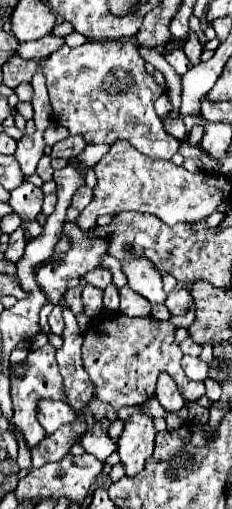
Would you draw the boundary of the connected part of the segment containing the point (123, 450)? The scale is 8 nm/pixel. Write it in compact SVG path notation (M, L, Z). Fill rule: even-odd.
M144 404L124 406L118 412L118 418L124 420L124 432L118 440L118 454L120 460L126 464L126 474L134 476L144 468L146 458L154 450L154 418L144 410Z

